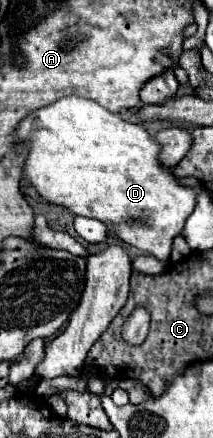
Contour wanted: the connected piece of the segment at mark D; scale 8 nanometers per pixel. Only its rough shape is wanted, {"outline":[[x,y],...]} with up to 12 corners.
{"outline":[[66,96],[32,112],[44,200],[170,258],[196,204],[142,124]]}

